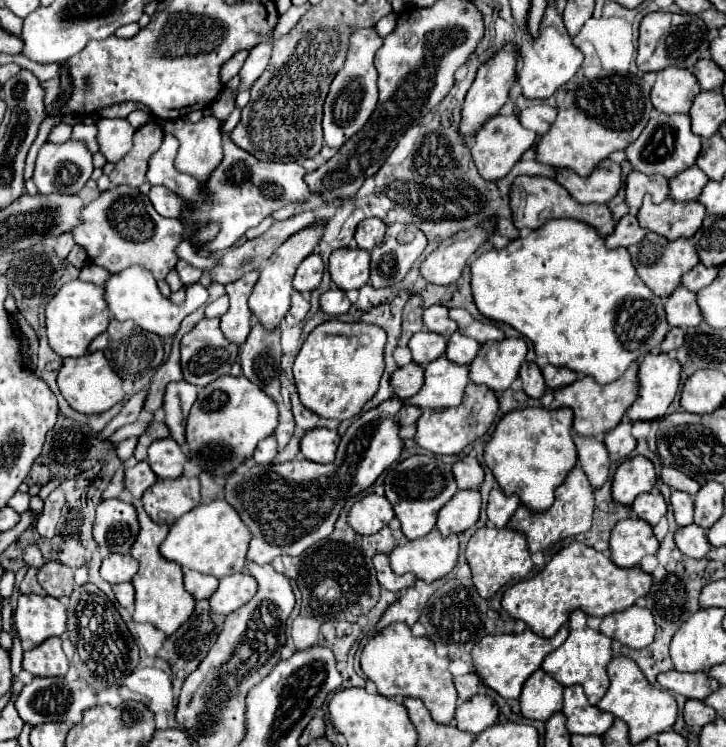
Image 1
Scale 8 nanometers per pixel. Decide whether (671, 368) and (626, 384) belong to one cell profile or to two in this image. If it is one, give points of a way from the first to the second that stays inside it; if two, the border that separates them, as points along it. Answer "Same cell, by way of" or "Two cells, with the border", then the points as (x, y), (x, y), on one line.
Two cells, with the border (625, 419), (625, 413), (627, 412), (627, 409), (634, 403), (634, 400), (638, 397), (638, 370), (640, 362)

